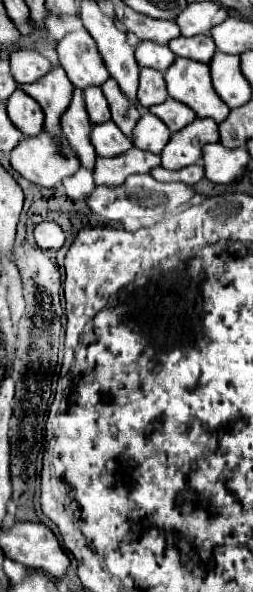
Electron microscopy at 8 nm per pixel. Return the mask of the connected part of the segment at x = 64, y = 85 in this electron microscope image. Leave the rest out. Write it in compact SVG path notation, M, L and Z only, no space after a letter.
M55 67L51 73L47 73L47 77L31 85L21 85L21 89L25 89L25 93L29 93L41 105L45 113L43 129L55 139L59 139L61 147L65 147L63 135L61 135L61 117L67 111L73 97L73 89L75 89L67 73L63 73L61 67Z

